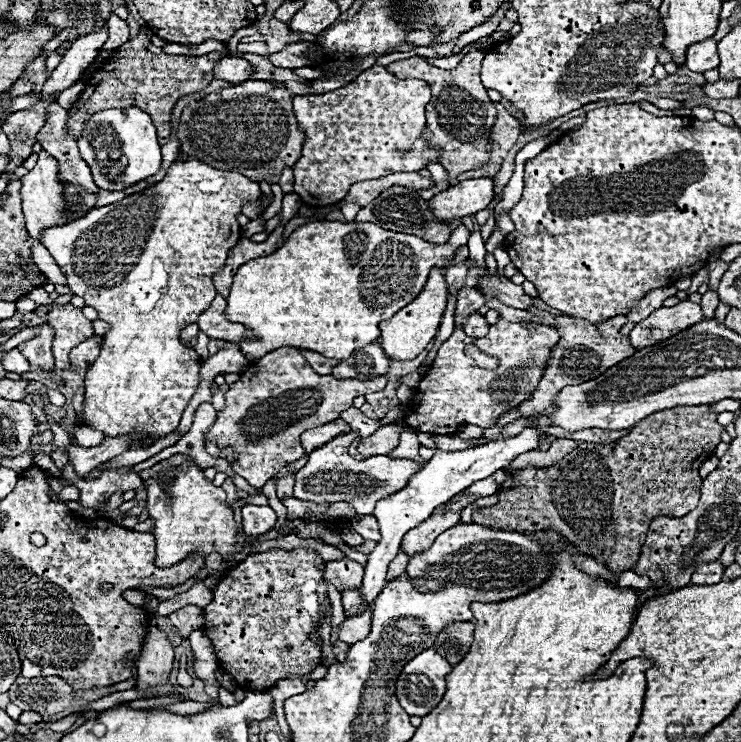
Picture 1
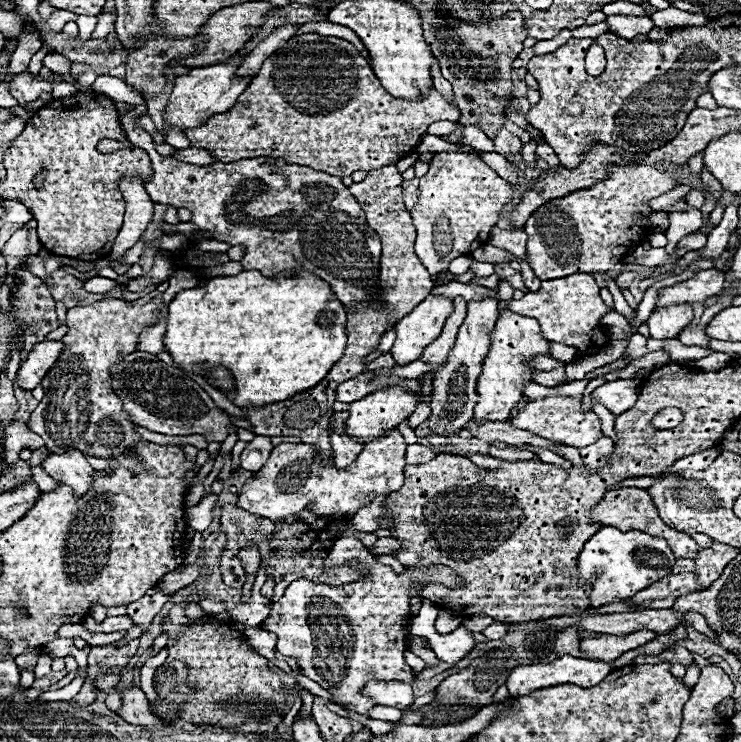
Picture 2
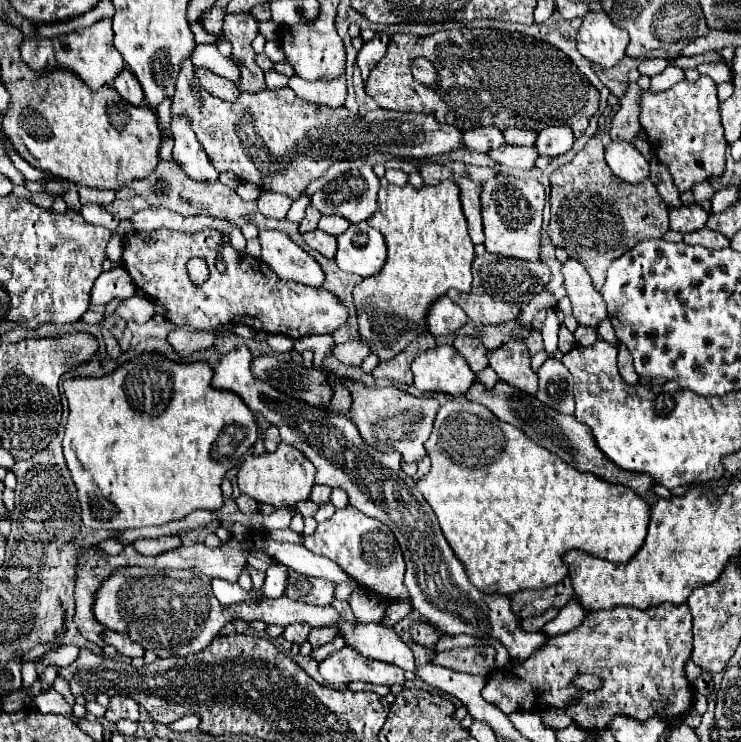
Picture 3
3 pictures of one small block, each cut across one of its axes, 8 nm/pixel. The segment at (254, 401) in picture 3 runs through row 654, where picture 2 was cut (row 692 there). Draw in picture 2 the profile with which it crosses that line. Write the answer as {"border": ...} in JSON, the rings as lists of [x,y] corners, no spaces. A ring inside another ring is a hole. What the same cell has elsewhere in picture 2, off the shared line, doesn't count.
{"border":[[[562,656],[550,664],[530,664],[516,666],[508,676],[508,690],[512,696],[524,696],[532,690],[558,686],[558,684],[576,684],[580,688],[592,688],[600,684],[612,668],[604,662],[594,662],[586,658]]]}

